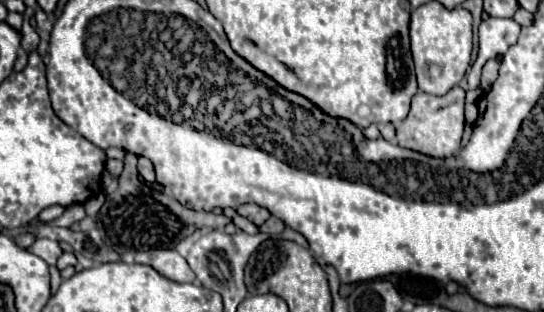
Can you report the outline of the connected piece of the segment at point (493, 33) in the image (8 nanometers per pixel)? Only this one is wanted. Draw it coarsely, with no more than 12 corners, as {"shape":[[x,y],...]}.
{"shape":[[487,17],[479,25],[479,55],[469,89],[479,85],[481,67],[517,43],[513,19]]}

